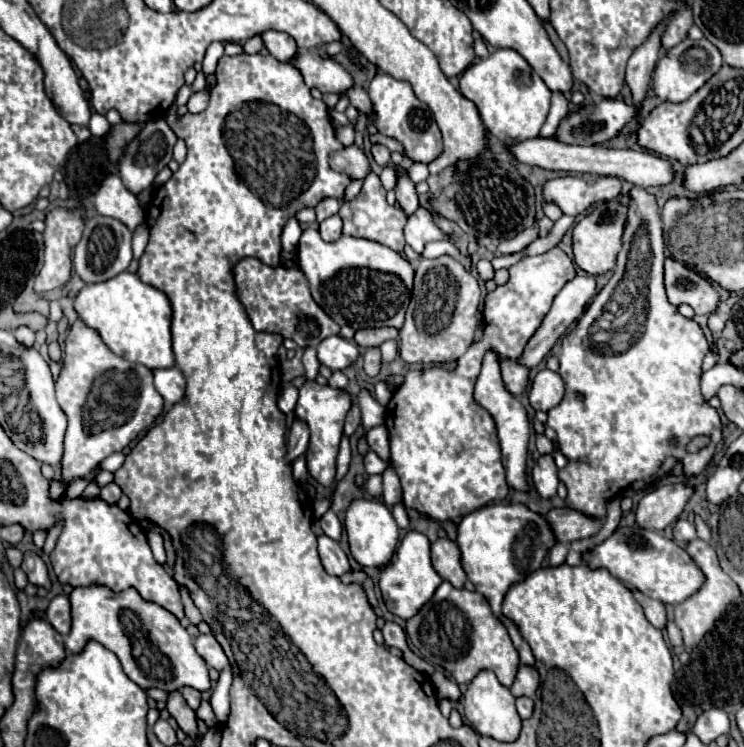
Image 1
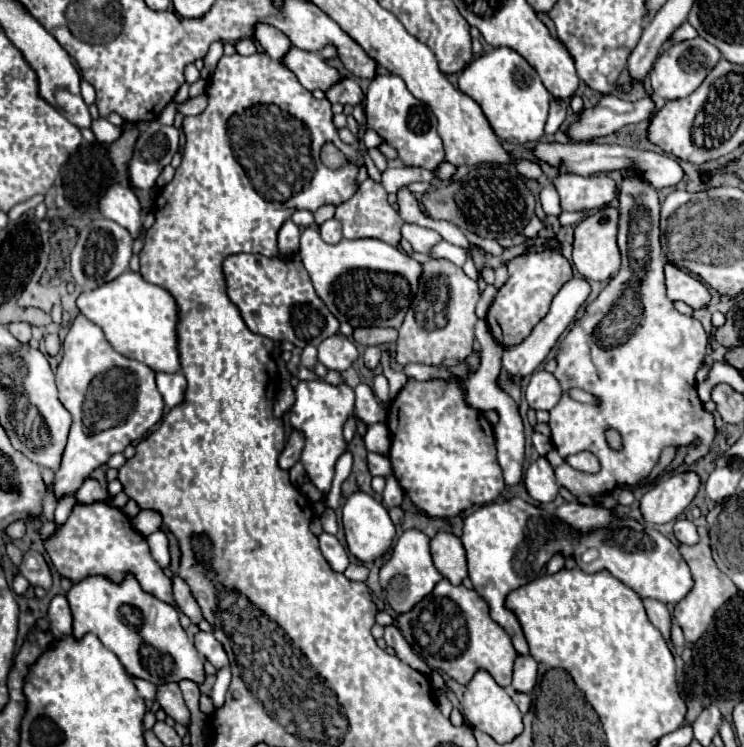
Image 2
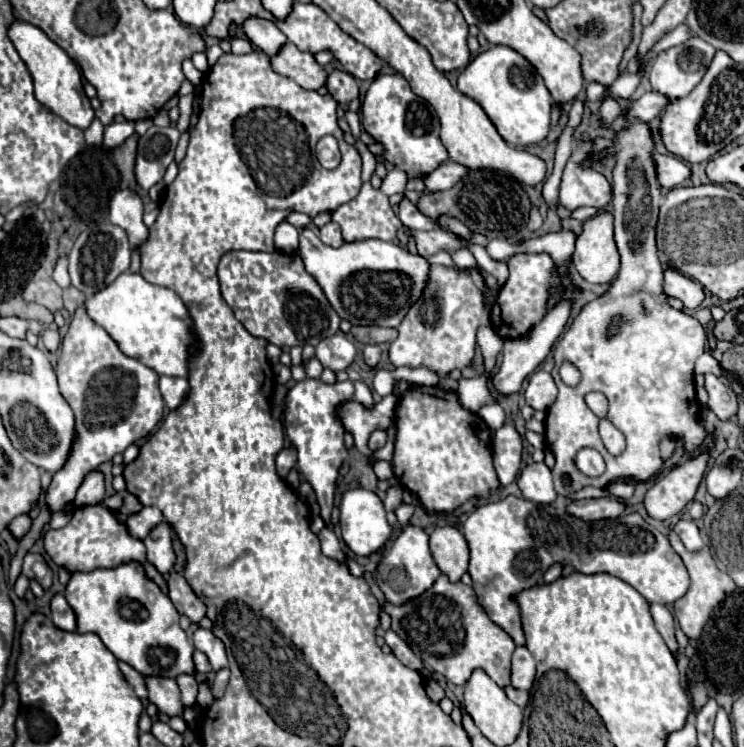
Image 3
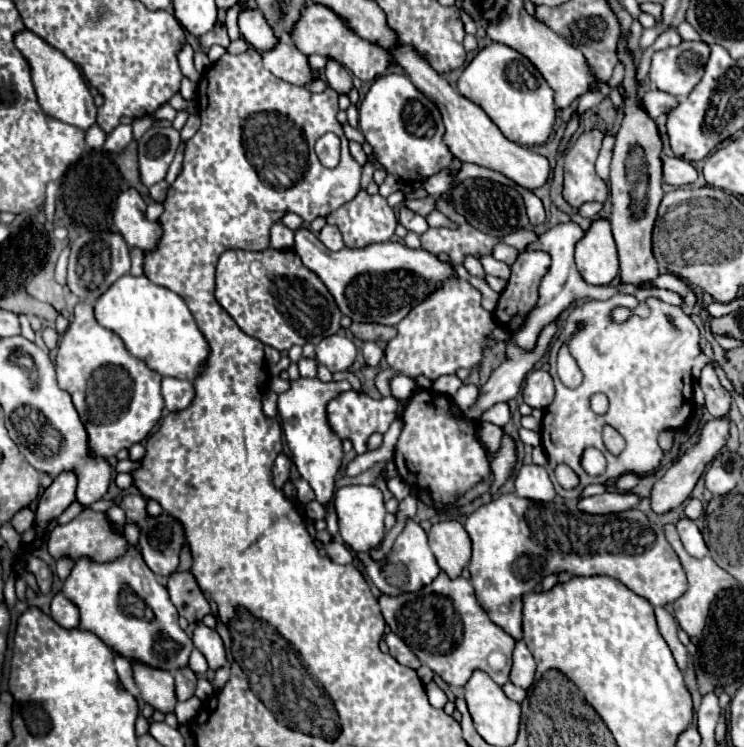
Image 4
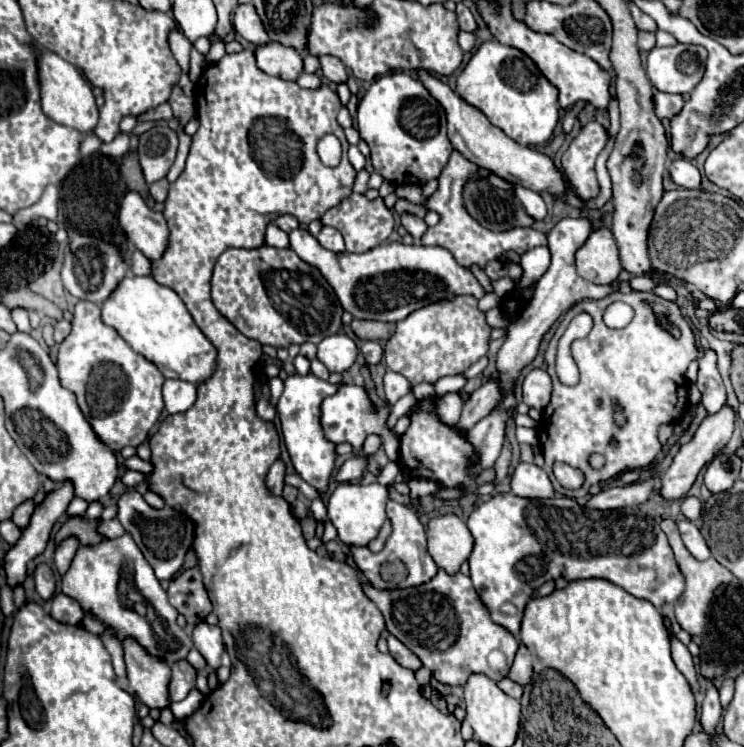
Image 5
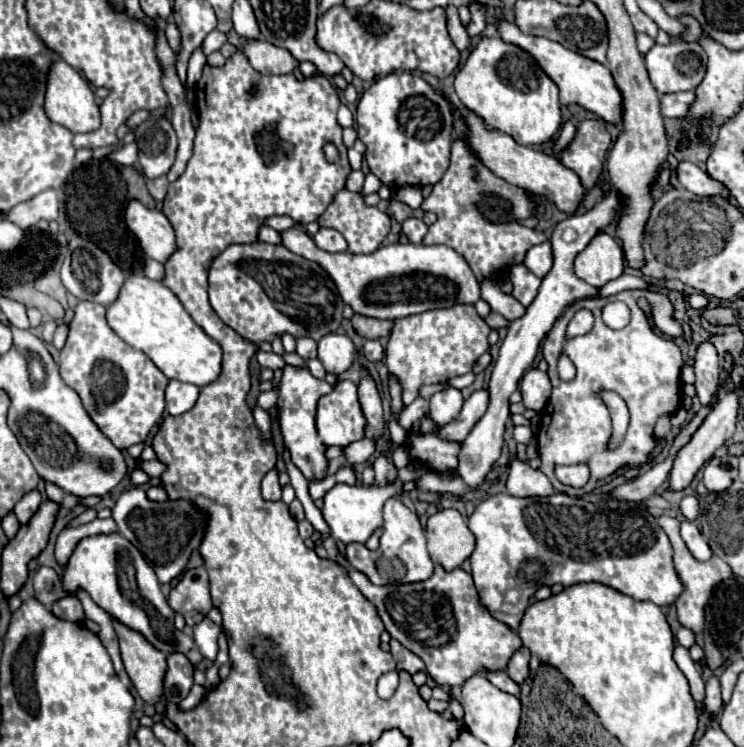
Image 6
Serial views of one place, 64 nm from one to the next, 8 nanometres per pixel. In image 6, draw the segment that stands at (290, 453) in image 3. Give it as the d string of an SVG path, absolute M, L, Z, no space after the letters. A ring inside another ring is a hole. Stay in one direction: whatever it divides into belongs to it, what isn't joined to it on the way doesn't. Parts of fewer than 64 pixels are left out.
M272 468L262 480L262 496L264 500L280 500L280 494L282 494L282 486L278 482L278 470Z

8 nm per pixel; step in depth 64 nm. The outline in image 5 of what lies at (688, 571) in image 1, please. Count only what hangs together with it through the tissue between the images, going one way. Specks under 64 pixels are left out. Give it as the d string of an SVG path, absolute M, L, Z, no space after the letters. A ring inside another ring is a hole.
M496 494L470 514L466 526L474 536L474 550L468 560L472 584L492 620L504 626L516 638L520 636L520 622L526 602L546 580L556 580L560 576L566 580L606 578L616 586L622 586L632 596L652 602L656 608L666 602L674 602L684 592L684 576L674 560L666 534L650 516L640 510L600 512L576 504L572 498L530 500L514 494Z

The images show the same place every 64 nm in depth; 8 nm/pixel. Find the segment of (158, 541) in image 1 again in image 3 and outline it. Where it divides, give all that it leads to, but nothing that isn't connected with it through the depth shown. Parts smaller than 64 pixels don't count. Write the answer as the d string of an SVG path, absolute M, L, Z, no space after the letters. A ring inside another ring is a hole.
M160 522L146 538L144 544L148 548L148 560L158 568L158 572L166 574L174 566L174 550L172 550L172 528L168 522Z

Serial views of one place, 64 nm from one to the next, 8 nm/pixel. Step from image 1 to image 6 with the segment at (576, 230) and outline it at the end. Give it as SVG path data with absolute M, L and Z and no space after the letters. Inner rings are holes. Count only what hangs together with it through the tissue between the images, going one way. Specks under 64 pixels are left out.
M598 232L590 244L576 256L576 276L600 288L624 272L624 254L620 244L606 232Z

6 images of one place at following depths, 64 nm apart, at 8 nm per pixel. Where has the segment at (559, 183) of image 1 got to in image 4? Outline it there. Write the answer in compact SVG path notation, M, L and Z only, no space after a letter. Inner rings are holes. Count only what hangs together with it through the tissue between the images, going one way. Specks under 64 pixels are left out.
M600 130L584 132L564 156L562 196L574 208L580 208L584 202L604 204L608 198L608 184L594 170L602 138L604 134Z

